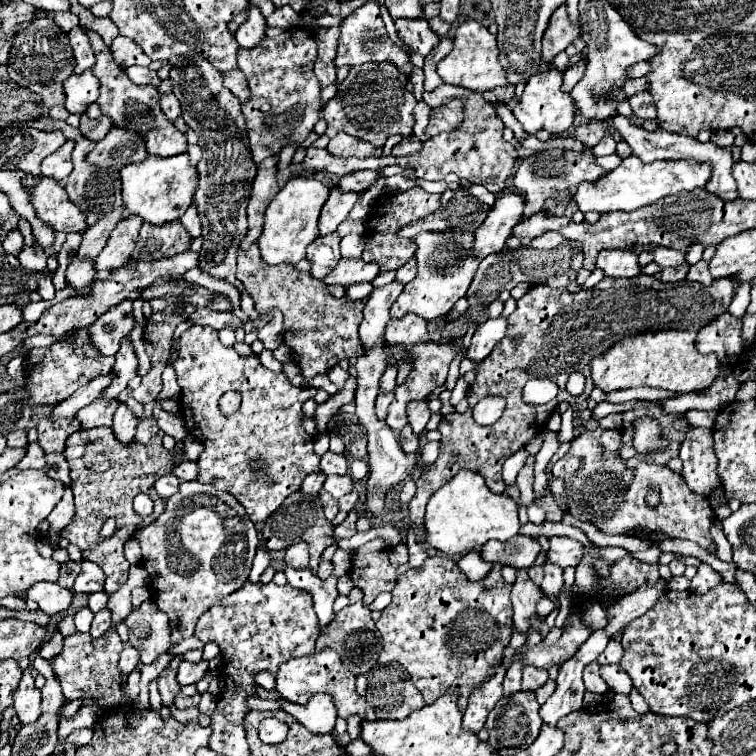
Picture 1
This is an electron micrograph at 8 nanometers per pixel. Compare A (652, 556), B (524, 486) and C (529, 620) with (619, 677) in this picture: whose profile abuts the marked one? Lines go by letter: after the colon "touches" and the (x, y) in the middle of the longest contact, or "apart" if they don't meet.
A: apart
B: apart
C: apart

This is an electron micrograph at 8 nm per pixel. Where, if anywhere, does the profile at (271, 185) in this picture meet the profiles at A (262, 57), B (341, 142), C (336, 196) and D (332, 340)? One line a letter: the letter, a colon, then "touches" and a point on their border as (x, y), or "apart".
A: touches (268, 156)
B: apart
C: apart
D: touches (248, 247)

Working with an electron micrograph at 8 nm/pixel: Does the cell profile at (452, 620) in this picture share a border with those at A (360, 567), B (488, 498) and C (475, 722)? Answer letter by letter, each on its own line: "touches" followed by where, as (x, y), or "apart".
A: touches (393, 584)
B: touches (442, 553)
C: touches (479, 684)

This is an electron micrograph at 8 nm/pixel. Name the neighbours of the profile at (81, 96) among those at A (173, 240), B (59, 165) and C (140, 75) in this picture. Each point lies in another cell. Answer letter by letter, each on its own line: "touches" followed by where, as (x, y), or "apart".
A: apart
B: apart
C: apart

